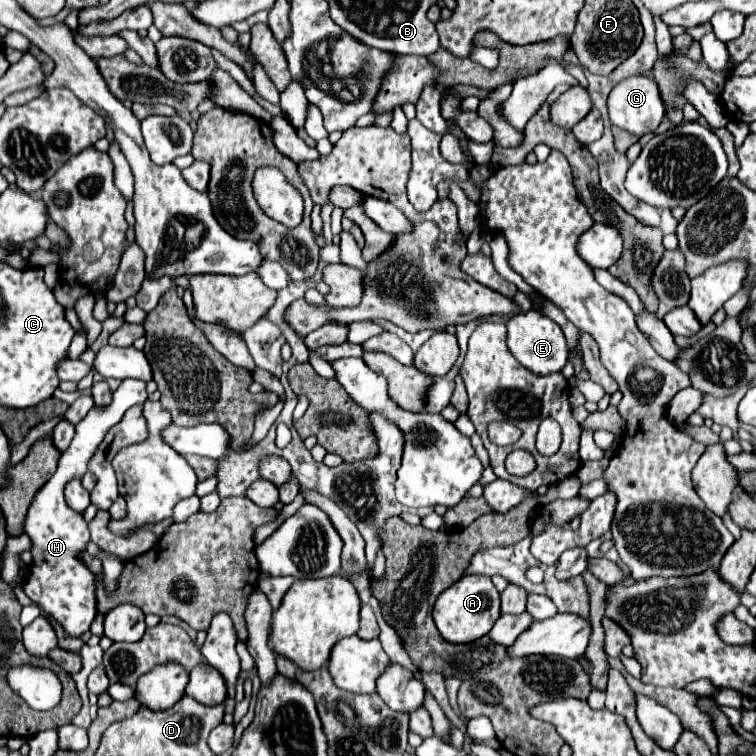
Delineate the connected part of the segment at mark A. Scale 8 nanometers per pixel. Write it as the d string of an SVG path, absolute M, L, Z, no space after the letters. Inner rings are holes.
M467 574L439 594L433 606L433 620L435 620L437 630L441 632L441 636L447 642L467 644L467 642L475 642L477 638L481 638L483 634L487 634L493 628L495 620L501 616L499 604L501 604L499 592L493 586L489 576Z

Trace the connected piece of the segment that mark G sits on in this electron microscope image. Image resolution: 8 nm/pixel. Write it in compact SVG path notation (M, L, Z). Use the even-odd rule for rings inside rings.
M641 74L621 80L611 90L609 100L607 100L607 106L609 106L611 124L613 126L619 126L619 128L623 128L623 130L627 130L631 134L637 134L637 136L645 136L651 130L655 130L661 124L663 114L665 114L665 106L661 102L659 88L657 88L655 80L649 78L649 76L641 76Z

